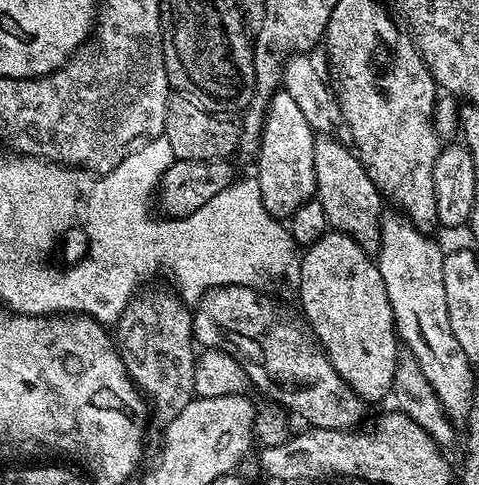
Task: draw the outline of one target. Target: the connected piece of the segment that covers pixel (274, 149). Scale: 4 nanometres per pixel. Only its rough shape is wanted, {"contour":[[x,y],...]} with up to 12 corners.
{"contour":[[282,88],[265,106],[259,187],[287,220],[317,194],[316,133]]}

